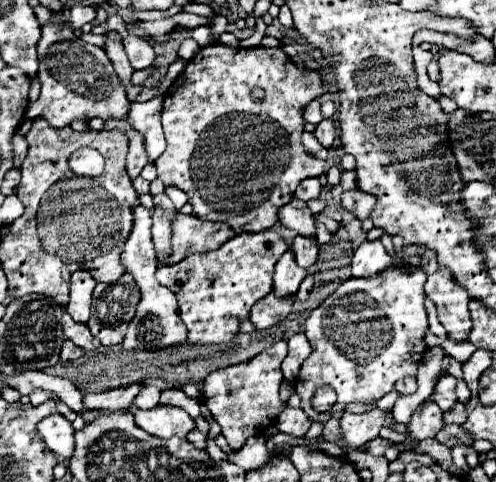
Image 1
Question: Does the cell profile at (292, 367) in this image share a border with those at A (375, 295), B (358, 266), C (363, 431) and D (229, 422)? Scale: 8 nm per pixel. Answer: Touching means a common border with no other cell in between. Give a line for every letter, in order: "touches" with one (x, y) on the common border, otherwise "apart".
A: touches (307, 357)
B: apart
C: apart
D: touches (283, 359)

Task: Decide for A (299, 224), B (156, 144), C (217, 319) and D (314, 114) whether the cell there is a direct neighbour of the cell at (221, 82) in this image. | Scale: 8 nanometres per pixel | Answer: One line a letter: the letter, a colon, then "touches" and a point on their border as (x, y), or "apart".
A: touches (280, 206)
B: touches (162, 130)
C: touches (255, 231)
D: touches (304, 109)

